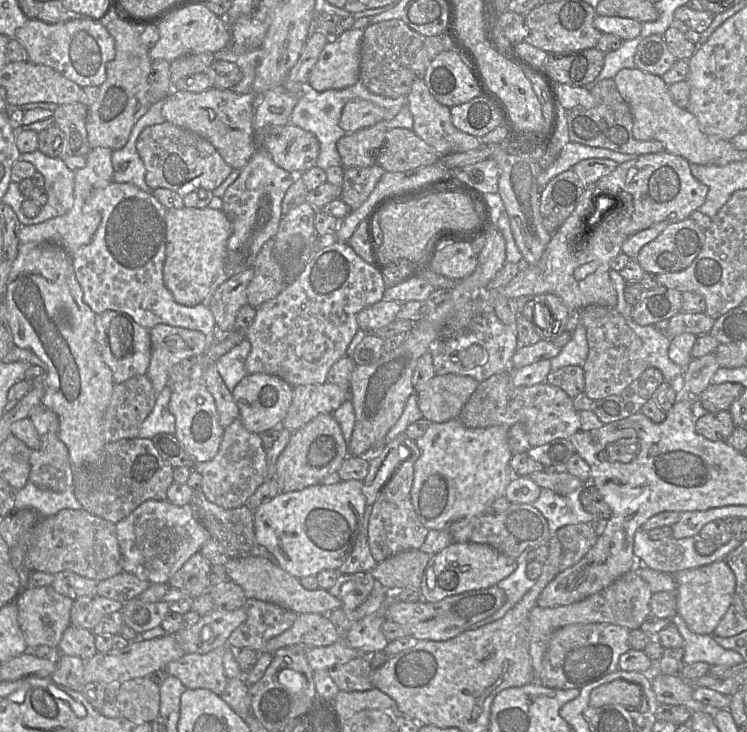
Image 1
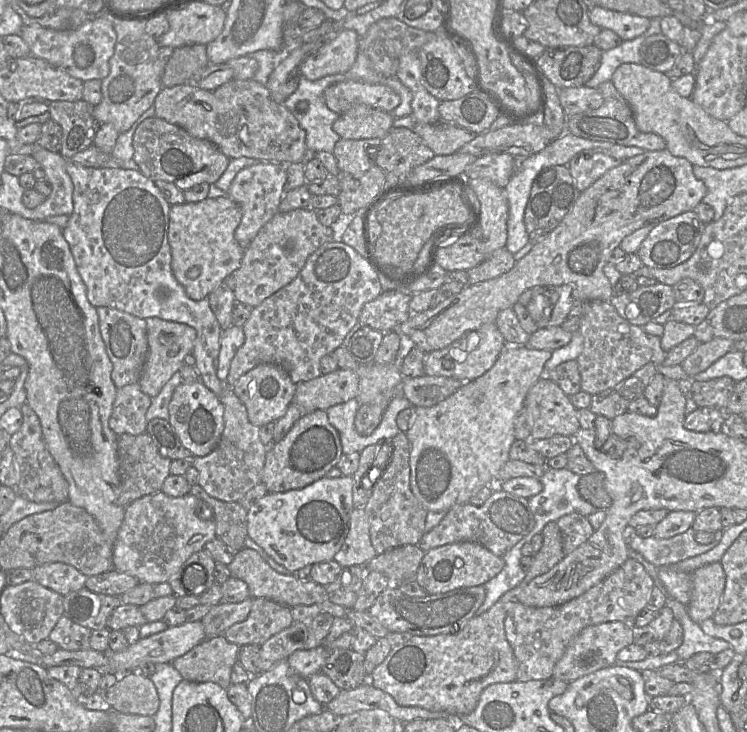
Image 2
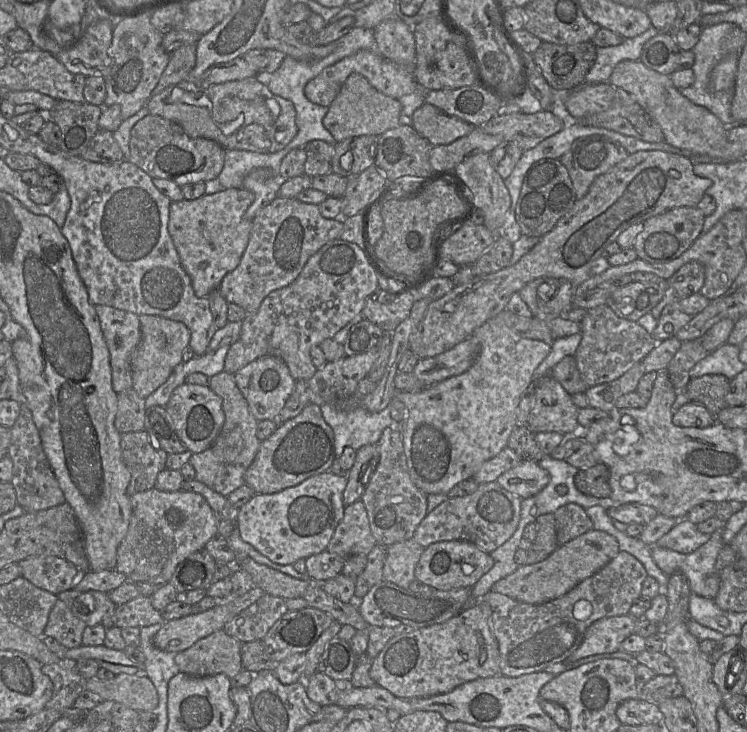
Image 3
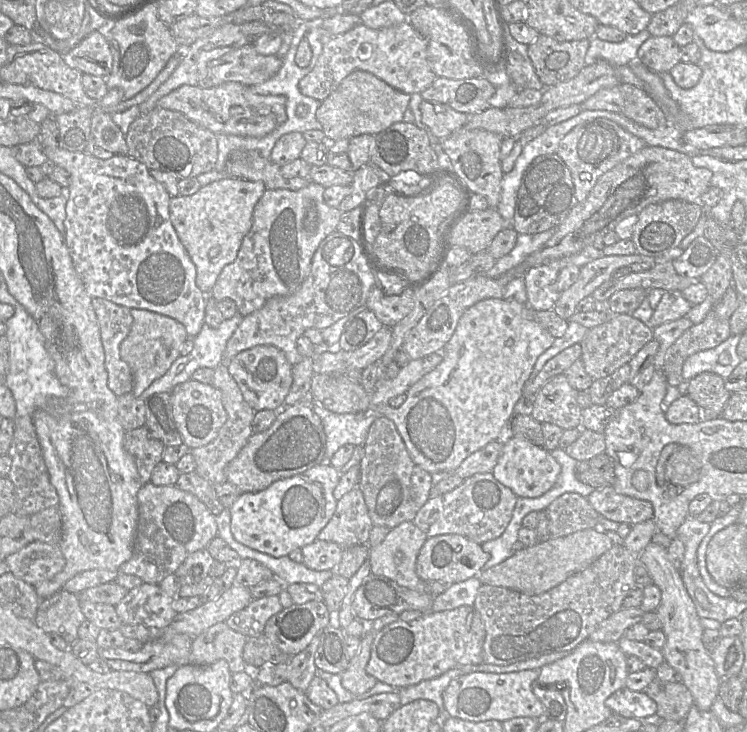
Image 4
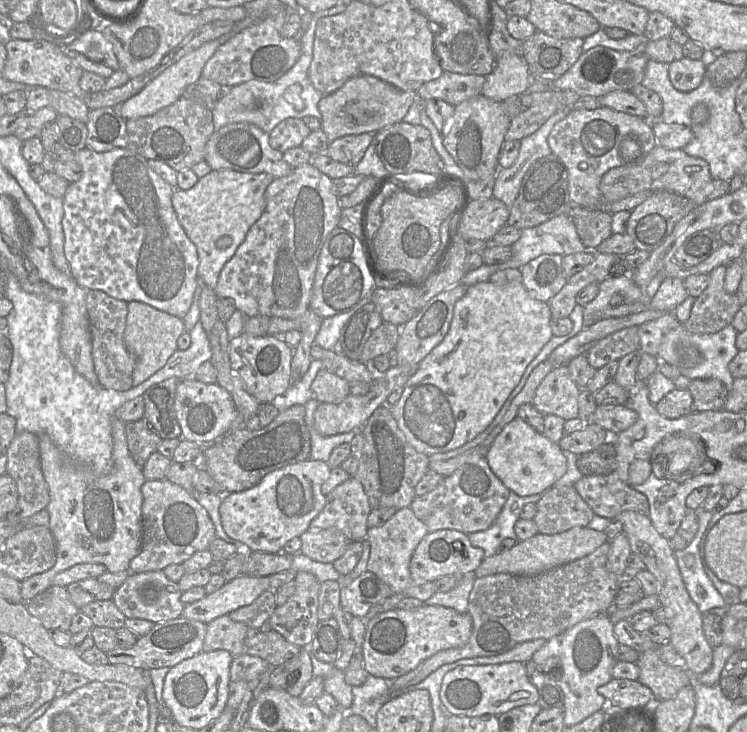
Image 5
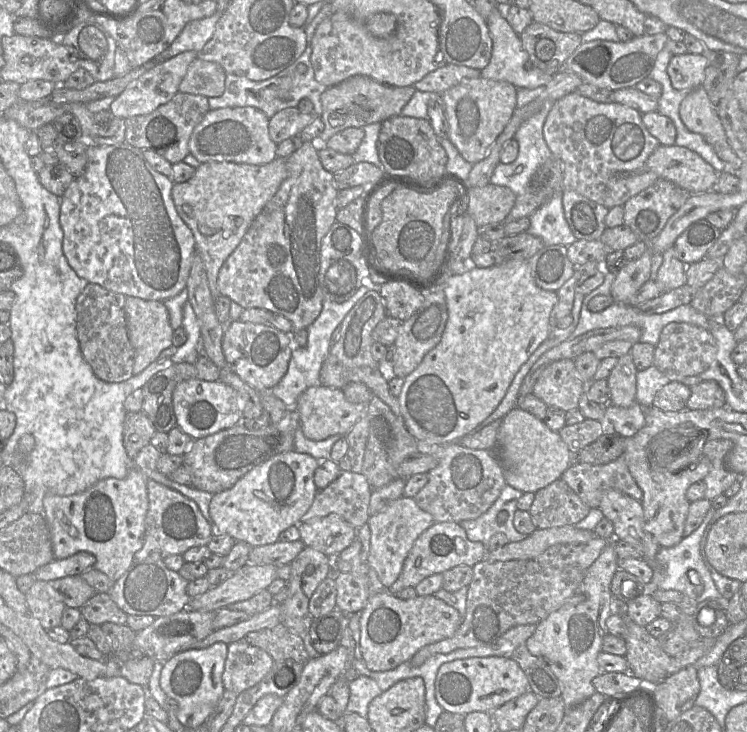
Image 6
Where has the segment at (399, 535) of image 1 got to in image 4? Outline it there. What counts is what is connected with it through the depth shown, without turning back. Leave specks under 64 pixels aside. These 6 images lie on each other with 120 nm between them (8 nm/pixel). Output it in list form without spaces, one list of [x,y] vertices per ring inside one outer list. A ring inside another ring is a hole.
[[[386,417],[373,421],[363,447],[359,487],[372,523],[392,529],[403,522],[414,521],[417,512],[430,498],[431,474],[413,462],[396,425]]]

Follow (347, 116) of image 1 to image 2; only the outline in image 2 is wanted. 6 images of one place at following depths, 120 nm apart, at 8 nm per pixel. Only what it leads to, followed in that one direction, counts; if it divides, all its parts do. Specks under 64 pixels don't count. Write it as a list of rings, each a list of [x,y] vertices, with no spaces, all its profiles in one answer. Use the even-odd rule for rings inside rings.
[[[353,80],[327,87],[323,96],[327,107],[338,115],[356,104],[365,104],[389,113],[400,104],[399,95],[390,88]]]

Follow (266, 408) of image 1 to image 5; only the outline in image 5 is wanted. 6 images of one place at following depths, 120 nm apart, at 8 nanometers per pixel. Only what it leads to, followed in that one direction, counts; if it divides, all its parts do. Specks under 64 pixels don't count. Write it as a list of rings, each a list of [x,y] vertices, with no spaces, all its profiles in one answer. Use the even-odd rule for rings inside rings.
[[[241,333],[229,340],[228,354],[233,373],[259,403],[272,403],[275,397],[282,396],[291,385],[293,348],[280,336],[250,336]]]

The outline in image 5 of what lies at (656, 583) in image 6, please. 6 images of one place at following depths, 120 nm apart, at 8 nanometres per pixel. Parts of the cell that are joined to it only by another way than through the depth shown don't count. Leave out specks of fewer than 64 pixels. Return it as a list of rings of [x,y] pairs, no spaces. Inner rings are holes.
[[[699,508],[695,512],[699,523],[695,537],[684,550],[674,551],[674,556],[689,596],[699,611],[705,614],[713,608],[730,606],[726,605],[724,599],[705,573],[699,555],[699,544],[713,512],[706,511],[703,508]],[[687,554],[692,554],[694,557],[694,565],[692,567],[688,567],[685,564],[684,557]]]

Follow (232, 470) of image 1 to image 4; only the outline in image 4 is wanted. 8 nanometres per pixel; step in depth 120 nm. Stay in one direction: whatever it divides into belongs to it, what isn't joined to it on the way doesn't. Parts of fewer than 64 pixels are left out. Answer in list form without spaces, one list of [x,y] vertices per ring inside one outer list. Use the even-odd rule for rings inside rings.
[[[220,363],[214,369],[211,385],[222,394],[222,404],[227,413],[227,420],[220,428],[217,437],[209,444],[191,449],[191,454],[196,463],[195,471],[211,484],[221,484],[227,481],[226,468],[238,455],[253,434],[251,424],[255,411],[244,400],[235,380],[228,372],[227,363]]]

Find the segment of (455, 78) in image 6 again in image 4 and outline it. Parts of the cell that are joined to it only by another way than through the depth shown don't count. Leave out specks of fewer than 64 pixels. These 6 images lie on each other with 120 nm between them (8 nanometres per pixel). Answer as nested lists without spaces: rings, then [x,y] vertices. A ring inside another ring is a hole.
[[[483,76],[462,80],[437,77],[421,96],[423,100],[447,104],[456,111],[473,115],[491,107],[489,99],[495,90]]]

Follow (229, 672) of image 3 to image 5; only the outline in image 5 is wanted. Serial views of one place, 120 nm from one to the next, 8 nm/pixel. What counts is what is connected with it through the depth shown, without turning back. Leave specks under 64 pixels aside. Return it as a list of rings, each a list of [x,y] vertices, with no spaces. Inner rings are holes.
[[[229,615],[220,616],[207,624],[203,651],[226,650],[233,657],[245,653],[245,641],[251,629],[244,623],[233,621]]]

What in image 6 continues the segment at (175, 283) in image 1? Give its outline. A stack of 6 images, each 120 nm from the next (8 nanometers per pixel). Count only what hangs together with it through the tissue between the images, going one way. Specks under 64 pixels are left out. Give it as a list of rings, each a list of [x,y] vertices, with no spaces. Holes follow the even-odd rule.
[[[276,157],[273,161],[262,164],[239,164],[227,161],[201,163],[192,178],[183,183],[174,183],[172,199],[181,219],[192,231],[195,238],[195,250],[203,261],[211,295],[216,300],[220,293],[217,287],[218,272],[226,259],[240,244],[253,220],[274,196],[281,183],[287,177],[286,159]]]

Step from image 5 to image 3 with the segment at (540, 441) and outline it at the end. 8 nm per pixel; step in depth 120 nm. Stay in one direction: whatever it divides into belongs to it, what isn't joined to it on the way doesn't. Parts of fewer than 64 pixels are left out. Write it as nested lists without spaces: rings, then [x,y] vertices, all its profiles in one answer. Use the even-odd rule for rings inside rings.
[[[527,459],[497,478],[498,484],[522,499],[538,494],[549,481],[549,473],[538,462]]]

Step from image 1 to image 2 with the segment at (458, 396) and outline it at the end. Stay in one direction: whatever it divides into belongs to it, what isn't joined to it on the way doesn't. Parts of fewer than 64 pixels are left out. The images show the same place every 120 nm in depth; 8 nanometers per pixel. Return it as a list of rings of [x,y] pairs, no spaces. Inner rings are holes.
[[[423,375],[405,378],[400,386],[400,391],[412,406],[431,407],[448,398],[463,383],[451,377]]]

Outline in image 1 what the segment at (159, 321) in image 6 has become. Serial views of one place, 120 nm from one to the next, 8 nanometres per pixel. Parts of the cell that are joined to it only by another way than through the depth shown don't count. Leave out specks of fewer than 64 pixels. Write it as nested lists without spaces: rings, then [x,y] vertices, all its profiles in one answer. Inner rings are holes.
[[[163,323],[150,329],[150,340],[151,359],[146,375],[157,394],[169,385],[169,370],[173,365],[207,351],[203,333]]]

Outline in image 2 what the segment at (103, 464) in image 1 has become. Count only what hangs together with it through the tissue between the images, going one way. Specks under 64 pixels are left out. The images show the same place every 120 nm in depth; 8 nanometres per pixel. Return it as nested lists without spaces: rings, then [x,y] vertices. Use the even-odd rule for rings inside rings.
[[[146,432],[139,435],[122,434],[117,439],[117,455],[121,493],[116,504],[126,508],[136,499],[161,491],[163,482],[170,475],[171,459],[163,457]]]

